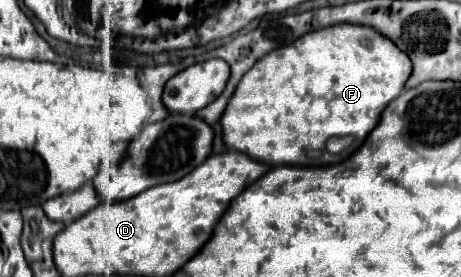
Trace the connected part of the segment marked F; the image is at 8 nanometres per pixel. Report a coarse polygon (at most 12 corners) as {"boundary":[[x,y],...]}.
{"boundary":[[355,24],[277,48],[237,84],[223,142],[305,166],[365,136],[409,58]]}

